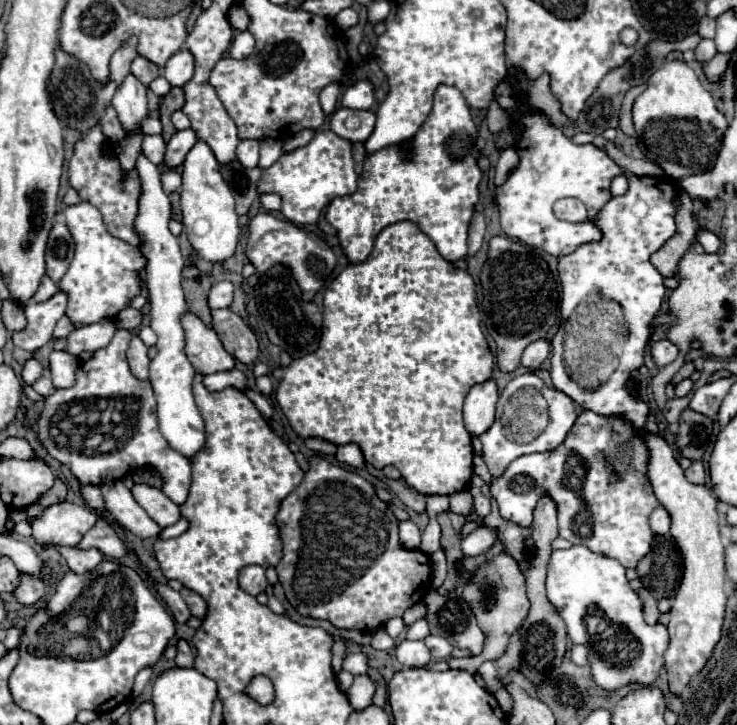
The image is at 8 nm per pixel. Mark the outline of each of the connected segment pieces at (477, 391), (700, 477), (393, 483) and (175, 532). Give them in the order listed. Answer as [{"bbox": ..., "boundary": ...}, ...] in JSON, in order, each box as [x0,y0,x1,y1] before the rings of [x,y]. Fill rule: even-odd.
[{"bbox":[464,378,498,436],"boundary":[[[490,378],[482,384],[474,384],[464,402],[464,424],[472,436],[480,436],[494,422],[494,410],[498,402],[498,386]]]},{"bbox":[686,460,706,484],"boundary":[[[698,460],[698,462],[692,462],[692,466],[686,470],[686,478],[694,484],[704,484],[706,480],[706,470],[704,470],[704,462]]]},{"bbox":[382,476,426,512],"boundary":[[[386,476],[382,478],[384,482],[388,482],[388,488],[414,512],[422,512],[426,508],[426,496],[418,494],[414,488],[406,486],[404,480],[388,480]]]},{"bbox":[158,518,188,538],"boundary":[[[180,518],[174,526],[166,526],[166,528],[162,528],[162,532],[160,532],[158,538],[176,538],[176,536],[180,536],[186,528],[188,528],[186,518]]]}]

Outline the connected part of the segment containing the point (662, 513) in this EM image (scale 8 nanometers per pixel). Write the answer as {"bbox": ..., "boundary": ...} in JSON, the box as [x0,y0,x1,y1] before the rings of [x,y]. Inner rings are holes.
{"bbox":[650,506,670,536],"boundary":[[[658,506],[658,508],[650,514],[650,528],[652,528],[652,532],[658,534],[658,536],[668,534],[668,530],[670,530],[670,516],[668,516],[668,512],[666,512],[662,506]]]}

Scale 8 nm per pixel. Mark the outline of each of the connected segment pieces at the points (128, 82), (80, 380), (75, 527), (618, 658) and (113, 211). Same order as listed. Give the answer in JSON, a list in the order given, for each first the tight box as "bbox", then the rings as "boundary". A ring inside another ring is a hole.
[{"bbox":[112,74,148,134],"boundary":[[[128,74],[122,86],[116,90],[116,96],[112,98],[112,106],[116,108],[126,134],[134,134],[134,130],[142,130],[142,122],[148,118],[146,86],[140,84],[132,74]]]},{"bbox":[38,330,192,504],"boundary":[[[116,330],[116,336],[106,348],[96,350],[90,360],[78,366],[76,384],[72,388],[56,390],[46,398],[38,420],[38,438],[48,454],[68,466],[84,484],[102,486],[122,480],[140,468],[156,470],[164,482],[162,492],[174,504],[182,504],[192,482],[190,460],[172,450],[160,434],[152,384],[138,380],[126,362],[130,340],[132,332]]]},{"bbox":[30,502,98,546],"boundary":[[[58,502],[30,518],[32,536],[44,544],[76,546],[80,538],[94,526],[98,516],[88,506]]]},{"bbox":[546,546,668,690],"boundary":[[[572,546],[568,550],[554,550],[548,564],[546,592],[550,604],[556,608],[560,618],[566,622],[568,638],[572,644],[584,644],[588,648],[588,664],[592,670],[592,680],[604,690],[618,690],[628,684],[650,686],[658,680],[664,668],[664,652],[668,646],[668,628],[660,622],[648,624],[644,620],[644,602],[630,588],[626,578],[626,568],[604,554],[594,554],[586,546]]]},{"bbox":[70,126,140,246],"boundary":[[[94,126],[86,132],[86,136],[76,144],[74,156],[70,160],[70,184],[80,192],[80,198],[94,204],[102,216],[108,232],[132,246],[138,246],[138,236],[134,234],[132,222],[138,212],[138,196],[140,196],[140,182],[136,170],[132,170],[126,178],[122,178],[120,164],[116,156],[106,154],[106,138],[100,126]]]}]

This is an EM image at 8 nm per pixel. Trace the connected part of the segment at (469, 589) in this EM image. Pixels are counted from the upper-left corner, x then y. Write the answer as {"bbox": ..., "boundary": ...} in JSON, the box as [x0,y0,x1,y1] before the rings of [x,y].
{"bbox":[464,554,530,660],"boundary":[[[500,554],[492,562],[476,568],[474,580],[464,586],[464,600],[470,604],[478,620],[478,626],[486,634],[484,650],[480,654],[482,660],[498,660],[500,656],[504,656],[510,636],[524,622],[530,608],[526,588],[524,588],[524,576],[516,560],[508,554]]]}

